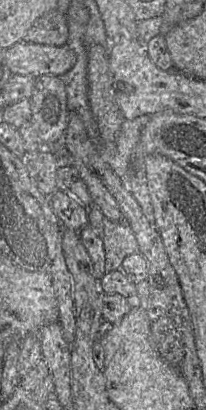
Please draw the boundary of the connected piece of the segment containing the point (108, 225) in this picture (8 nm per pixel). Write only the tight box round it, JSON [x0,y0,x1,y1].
[100,219,138,273]

